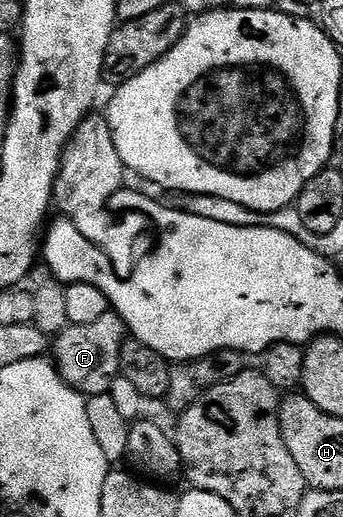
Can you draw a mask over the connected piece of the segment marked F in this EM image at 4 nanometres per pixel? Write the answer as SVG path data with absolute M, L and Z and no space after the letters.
M104 313L101 318L95 319L95 323L83 323L82 325L69 325L61 333L56 334L51 341L51 360L57 366L57 374L65 380L76 393L82 393L87 399L98 397L109 392L111 383L121 372L119 367L119 351L127 339L127 330L123 319L118 313Z

